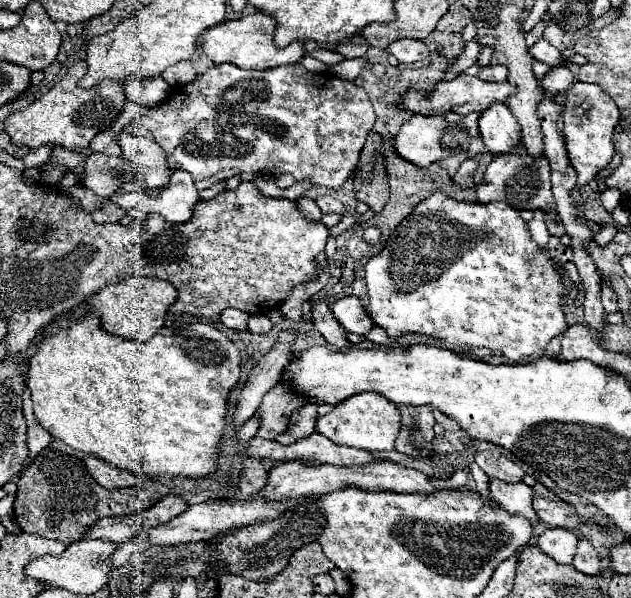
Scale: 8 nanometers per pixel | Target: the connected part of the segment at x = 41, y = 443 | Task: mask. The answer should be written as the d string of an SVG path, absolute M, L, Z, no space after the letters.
M24 388L24 394L22 394L22 402L24 402L24 418L26 418L26 424L28 424L28 448L30 448L30 458L34 458L40 450L44 450L50 442L52 442L52 436L50 432L46 432L46 428L42 428L36 420L34 420L34 406L30 404L30 392L28 388Z

